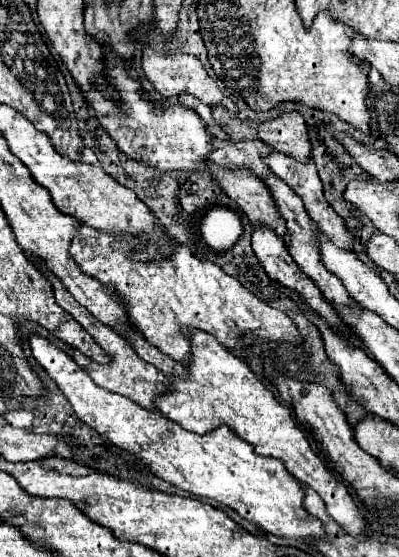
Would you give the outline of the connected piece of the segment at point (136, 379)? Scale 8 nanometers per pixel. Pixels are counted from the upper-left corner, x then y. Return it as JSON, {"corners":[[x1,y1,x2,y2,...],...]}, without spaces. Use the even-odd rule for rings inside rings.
{"corners":[[39,261,39,263,35,263,35,265,37,265,37,269,51,281,53,293,55,293,55,301,57,301,67,313,71,313,71,315,75,317,75,321,79,321,79,323,83,325,83,329,95,339,95,343,101,345,101,349,111,357,111,361,105,363,105,365,101,365,101,363,97,363,97,361,89,361,89,363,83,367,83,369,87,371,87,375,89,375,97,385,101,385,101,387,105,387,105,389,109,389,109,391,113,391,113,393,119,393,119,395,123,395,123,397,129,397,131,401,135,401,135,403,139,403,139,405,145,405,147,409,157,411,157,409,153,407,153,395,157,395,157,391,161,391,161,383,165,383,165,375,163,375,161,371,157,371,157,367,145,363,145,361,133,351,133,347,125,341,125,337,121,337,121,335,119,335,117,331,113,331,111,327,105,327,103,323,99,323,99,319,95,319,85,307,77,305,77,301,73,299,73,295,69,295,69,291,63,287,61,281,57,281,57,277,53,275,53,271,49,271,49,269,45,267,45,263]]}

